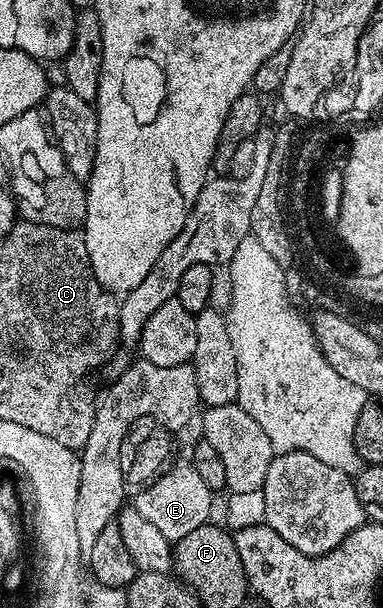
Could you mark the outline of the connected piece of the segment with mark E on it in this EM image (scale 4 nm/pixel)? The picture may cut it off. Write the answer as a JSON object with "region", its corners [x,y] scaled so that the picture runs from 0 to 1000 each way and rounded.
{"region":[[[504,760],[460,762],[426,775],[397,799],[358,809],[345,821],[345,832],[360,839],[366,850],[376,850],[405,870],[418,870],[418,877],[428,877],[428,883],[446,890],[491,883],[491,877],[522,870],[554,854],[548,849],[554,809],[543,798],[533,798],[522,778],[512,778]]]}

